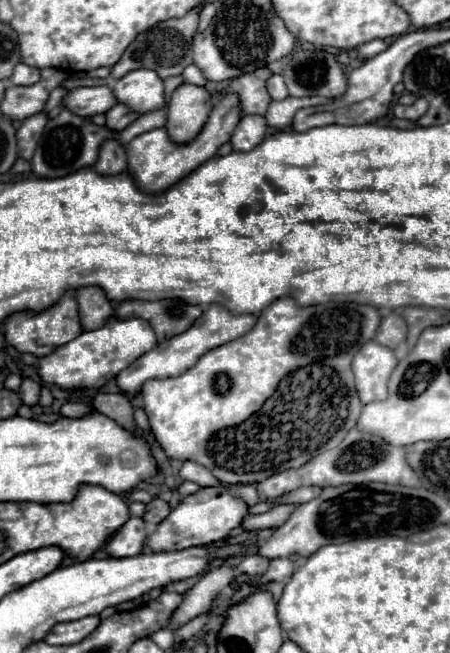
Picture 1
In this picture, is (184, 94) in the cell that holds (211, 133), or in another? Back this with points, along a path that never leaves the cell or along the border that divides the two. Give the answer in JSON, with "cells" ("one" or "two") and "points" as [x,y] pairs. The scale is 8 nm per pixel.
{"cells":"two","points":[[165,126],[175,143],[188,143],[192,141],[205,126],[213,110],[214,101]]}

